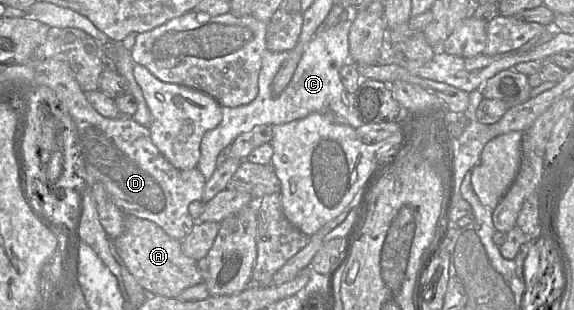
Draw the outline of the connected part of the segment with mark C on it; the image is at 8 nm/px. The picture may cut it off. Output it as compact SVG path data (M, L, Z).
M350 17L340 21L326 30L317 29L313 38L306 45L289 84L278 96L273 95L271 83L282 63L288 58L288 52L271 52L268 49L263 51L256 97L249 103L238 107L221 105L220 123L202 136L197 168L206 181L216 168L219 153L229 146L238 135L251 130L256 125L284 124L316 112L332 113L337 121L354 128L363 125L353 106L353 94L346 90L339 74L340 68L351 62L348 36L353 19Z

